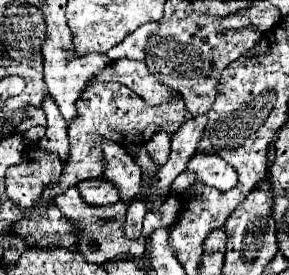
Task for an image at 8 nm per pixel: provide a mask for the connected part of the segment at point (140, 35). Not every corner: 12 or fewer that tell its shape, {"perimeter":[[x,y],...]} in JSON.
{"perimeter":[[157,23],[141,25],[107,53],[111,61],[145,59],[145,45]]}

